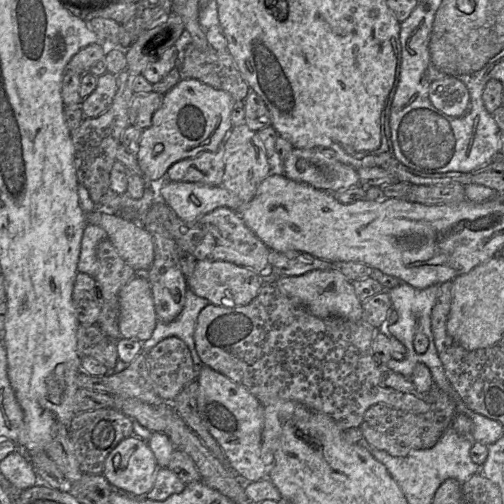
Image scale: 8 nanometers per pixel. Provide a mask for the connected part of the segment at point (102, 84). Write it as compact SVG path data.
M106 72L97 77L96 88L80 103L84 118L97 117L110 108L117 91L116 76Z

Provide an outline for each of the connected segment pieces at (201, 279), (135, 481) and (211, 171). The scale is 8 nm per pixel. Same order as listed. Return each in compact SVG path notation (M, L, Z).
M198 260L190 277L186 277L188 289L211 304L227 308L249 304L259 293L263 281L252 270L227 261Z
M132 435L107 456L103 475L115 489L145 496L155 484L159 465L148 442Z
M222 144L215 151L203 151L195 157L172 164L167 170L165 179L219 186L222 185L223 175L224 148Z

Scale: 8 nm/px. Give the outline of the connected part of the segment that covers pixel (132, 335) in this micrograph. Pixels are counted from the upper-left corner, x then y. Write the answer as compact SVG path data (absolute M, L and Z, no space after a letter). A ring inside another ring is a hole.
M135 275L126 285L122 287L122 289L119 292L119 303L120 303L120 313L119 313L119 329L122 335L122 338L132 339L132 340L138 340L142 343L142 351L143 351L143 343L147 341L153 334L156 324L158 322L156 310L154 306L154 299L151 291L151 285L149 283L149 280L145 276Z

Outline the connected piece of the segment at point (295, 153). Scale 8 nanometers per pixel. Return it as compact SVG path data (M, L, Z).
M314 147L309 149L295 148L282 162L283 174L294 181L306 183L314 188L336 192L341 189L360 185L358 172L350 165L343 163L336 152L330 148Z

